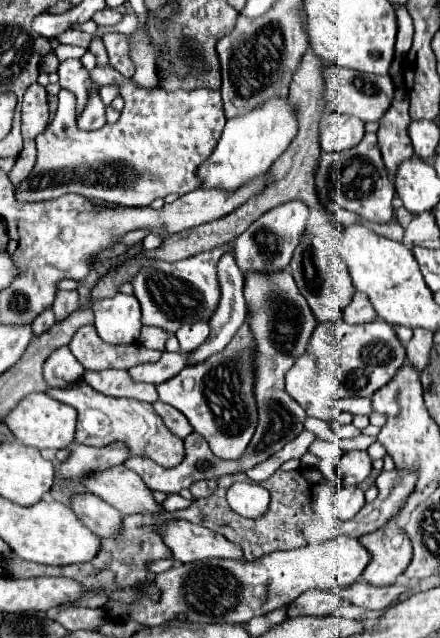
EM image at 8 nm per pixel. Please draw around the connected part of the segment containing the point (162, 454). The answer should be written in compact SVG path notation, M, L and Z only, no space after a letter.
M76 384L66 390L46 390L48 396L70 404L78 410L78 426L76 426L76 442L86 446L108 446L112 442L122 442L128 446L132 456L146 456L164 468L174 468L184 458L184 440L174 436L162 422L162 418L154 412L152 404L134 400L134 398L112 398L96 392L88 384Z

